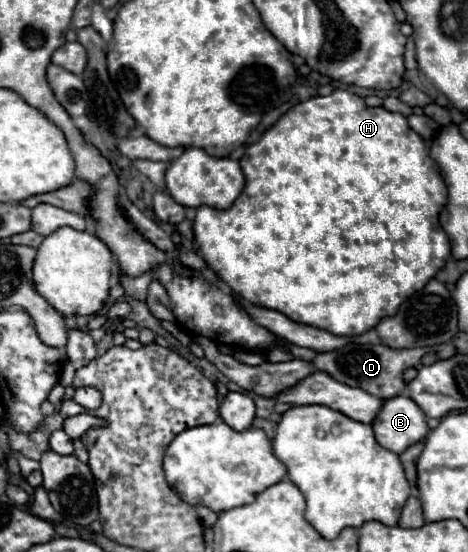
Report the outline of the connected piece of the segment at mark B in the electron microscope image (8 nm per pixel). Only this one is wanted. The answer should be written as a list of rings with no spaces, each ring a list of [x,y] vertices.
[[[404,395],[384,401],[382,411],[372,423],[376,441],[392,453],[402,453],[410,445],[424,441],[428,435],[426,415],[422,409]]]

